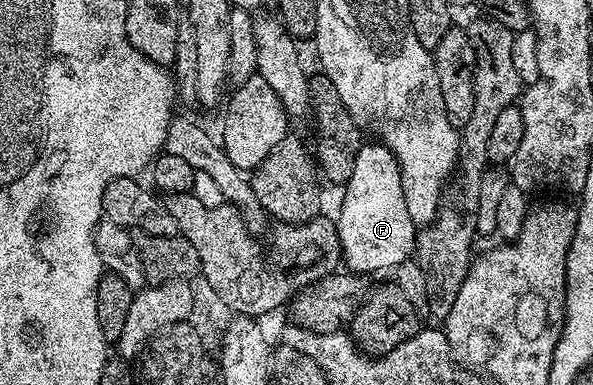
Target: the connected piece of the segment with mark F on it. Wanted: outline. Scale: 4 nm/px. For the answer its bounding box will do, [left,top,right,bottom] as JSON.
[335,141,418,276]

